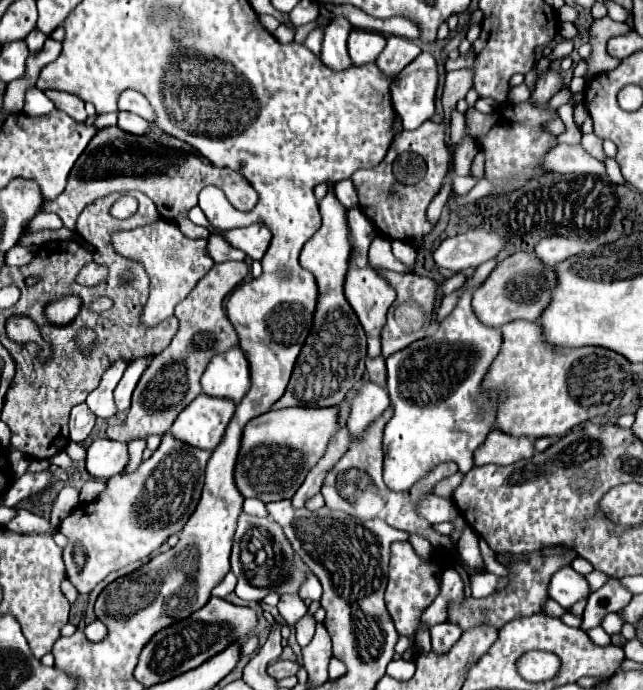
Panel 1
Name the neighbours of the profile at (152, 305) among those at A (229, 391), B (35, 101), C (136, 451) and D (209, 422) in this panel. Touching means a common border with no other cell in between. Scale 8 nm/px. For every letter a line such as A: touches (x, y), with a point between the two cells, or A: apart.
A: apart
B: apart
C: apart
D: apart

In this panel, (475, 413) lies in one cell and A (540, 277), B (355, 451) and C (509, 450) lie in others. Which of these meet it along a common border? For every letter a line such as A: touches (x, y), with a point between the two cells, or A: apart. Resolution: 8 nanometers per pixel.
A: touches (477, 316)
B: touches (382, 460)
C: touches (482, 445)

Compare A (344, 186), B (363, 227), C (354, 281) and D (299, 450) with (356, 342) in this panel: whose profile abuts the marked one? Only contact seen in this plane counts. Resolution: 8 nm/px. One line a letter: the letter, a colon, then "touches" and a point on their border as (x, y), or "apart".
A: touches (337, 198)
B: touches (350, 237)
C: touches (354, 311)
D: touches (305, 406)

